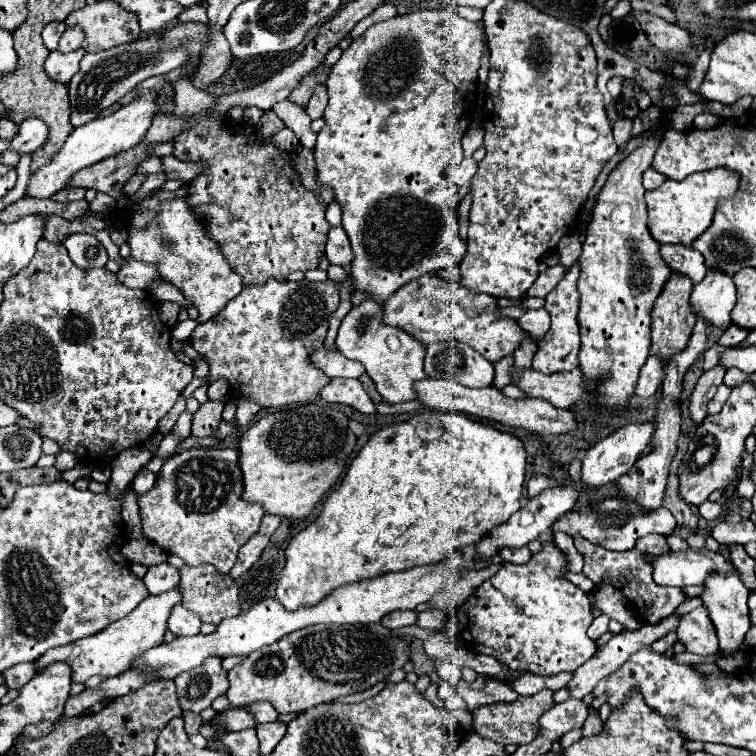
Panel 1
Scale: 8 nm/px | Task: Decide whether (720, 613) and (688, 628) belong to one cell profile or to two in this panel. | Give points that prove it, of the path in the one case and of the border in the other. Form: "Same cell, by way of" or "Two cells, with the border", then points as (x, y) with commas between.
Two cells, with the border (702, 606), (704, 608), (707, 608), (708, 616), (711, 618), (712, 624), (714, 625), (716, 631), (716, 636), (718, 637), (720, 649)

